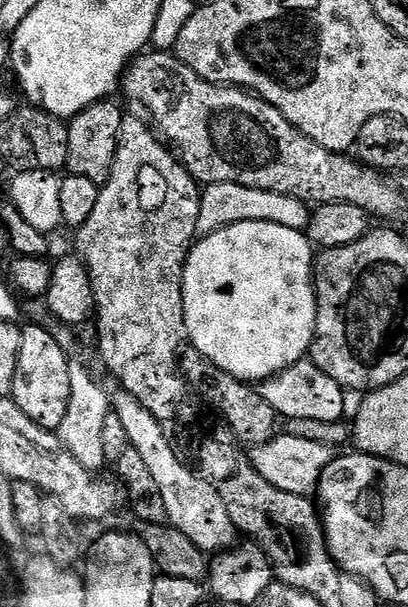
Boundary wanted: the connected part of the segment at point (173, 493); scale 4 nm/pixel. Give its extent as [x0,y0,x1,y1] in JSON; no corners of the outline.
[113,394,237,552]

